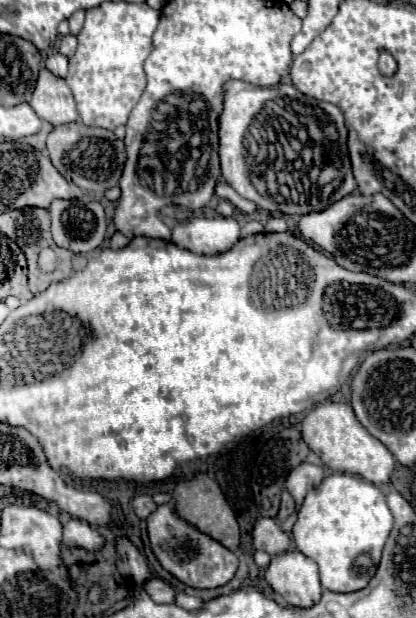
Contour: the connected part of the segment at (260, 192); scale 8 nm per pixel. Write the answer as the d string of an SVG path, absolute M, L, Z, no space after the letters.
M228 81L224 85L224 109L218 117L218 125L222 177L240 197L254 201L260 209L266 209L272 215L304 215L310 211L322 211L356 189L346 145L348 129L344 125L344 113L332 103L306 97L294 85L258 87L246 81Z

